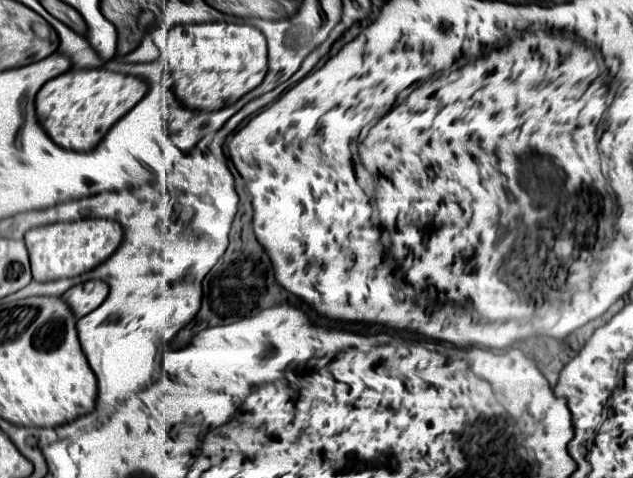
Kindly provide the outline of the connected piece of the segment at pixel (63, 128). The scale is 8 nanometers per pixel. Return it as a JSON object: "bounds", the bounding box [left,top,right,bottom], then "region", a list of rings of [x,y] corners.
{"bounds":[35,69,147,151],"region":[[[69,69],[47,81],[35,99],[37,119],[47,135],[63,149],[91,151],[129,109],[147,93],[147,83],[133,75],[121,75],[107,69]]]}

